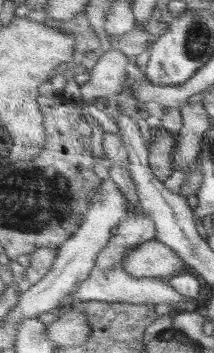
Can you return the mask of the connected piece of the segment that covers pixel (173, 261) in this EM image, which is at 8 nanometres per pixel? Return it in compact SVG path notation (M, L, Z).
M156 239L138 245L121 263L125 274L134 278L164 278L190 271L169 246Z

